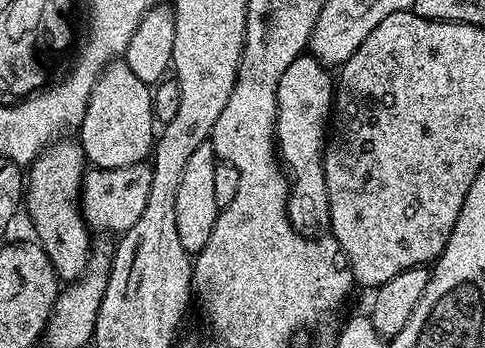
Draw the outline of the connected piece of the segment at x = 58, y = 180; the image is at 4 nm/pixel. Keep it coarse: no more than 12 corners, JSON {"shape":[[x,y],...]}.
{"shape":[[57,138],[27,168],[24,211],[58,281],[91,264],[87,171]]}

